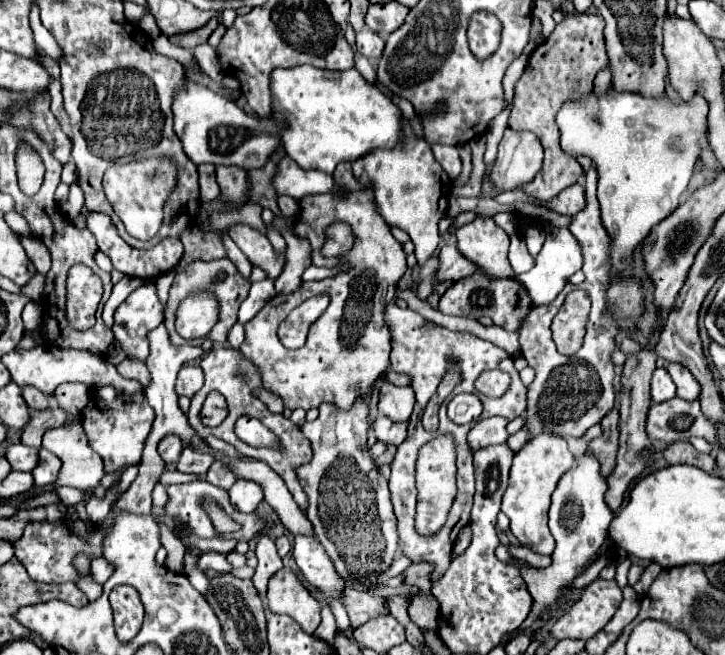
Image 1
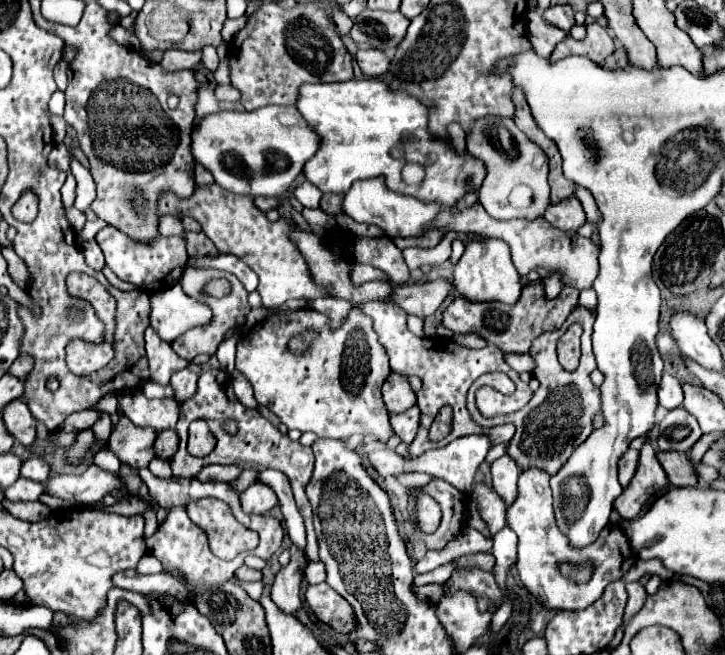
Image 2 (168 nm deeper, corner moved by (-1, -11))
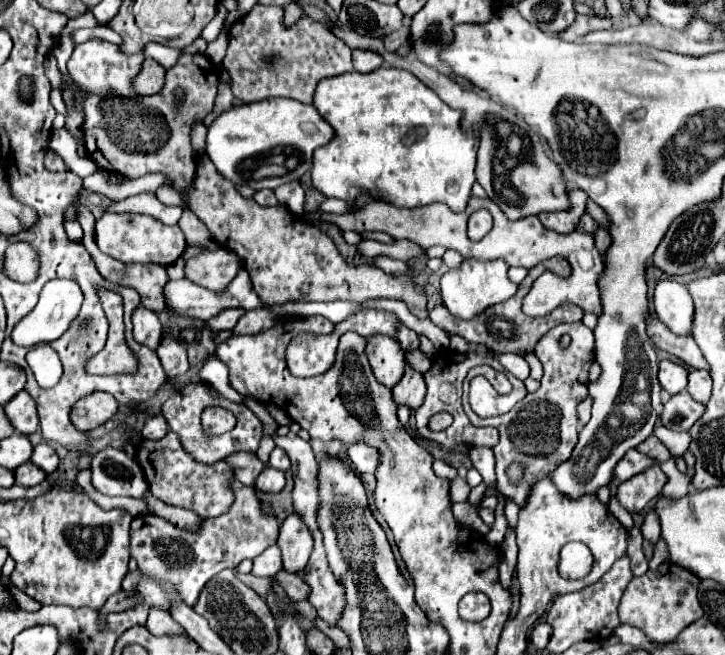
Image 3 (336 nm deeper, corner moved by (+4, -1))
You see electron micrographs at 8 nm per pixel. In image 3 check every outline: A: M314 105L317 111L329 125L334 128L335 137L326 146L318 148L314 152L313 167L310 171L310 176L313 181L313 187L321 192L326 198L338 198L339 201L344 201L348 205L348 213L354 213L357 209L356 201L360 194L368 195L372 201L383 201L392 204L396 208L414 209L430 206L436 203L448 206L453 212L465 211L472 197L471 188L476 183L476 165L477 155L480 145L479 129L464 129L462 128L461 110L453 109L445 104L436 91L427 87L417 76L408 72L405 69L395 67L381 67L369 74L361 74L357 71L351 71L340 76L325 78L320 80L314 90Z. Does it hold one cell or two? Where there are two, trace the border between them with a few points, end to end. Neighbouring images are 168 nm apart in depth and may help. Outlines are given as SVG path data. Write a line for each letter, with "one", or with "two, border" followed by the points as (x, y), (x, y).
A: one

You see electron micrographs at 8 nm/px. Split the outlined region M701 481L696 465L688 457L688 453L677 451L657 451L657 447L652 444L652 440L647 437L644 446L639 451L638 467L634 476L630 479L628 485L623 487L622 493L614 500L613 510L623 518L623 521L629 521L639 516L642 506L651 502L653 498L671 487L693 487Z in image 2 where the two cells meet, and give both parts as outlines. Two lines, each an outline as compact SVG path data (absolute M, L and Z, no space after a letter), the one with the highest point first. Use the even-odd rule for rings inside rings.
M647 437L644 446L639 451L638 467L628 485L623 487L622 493L614 500L613 510L629 521L639 516L642 506L651 502L653 498L668 488L666 471L657 458L657 447Z
M657 451L657 458L666 471L671 487L693 487L701 481L696 465L688 457L688 453L677 451Z

